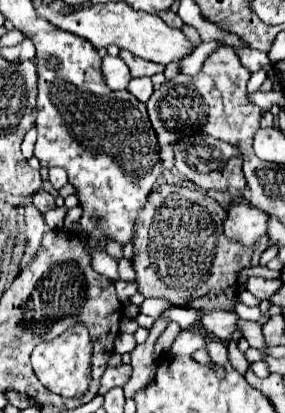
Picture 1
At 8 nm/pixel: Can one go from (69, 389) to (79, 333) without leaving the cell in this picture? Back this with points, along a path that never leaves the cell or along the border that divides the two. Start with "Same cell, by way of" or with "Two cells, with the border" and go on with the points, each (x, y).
Same cell, by way of (76, 380)

